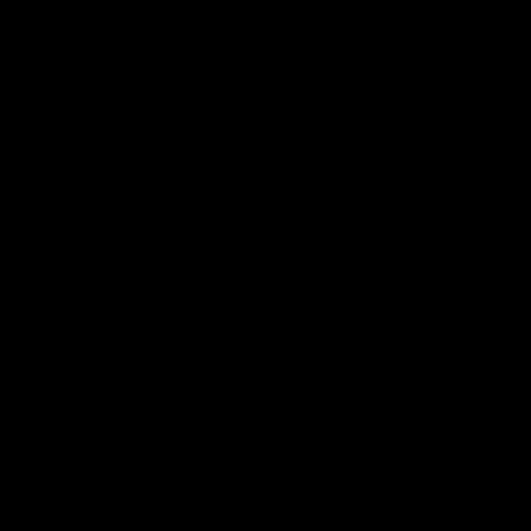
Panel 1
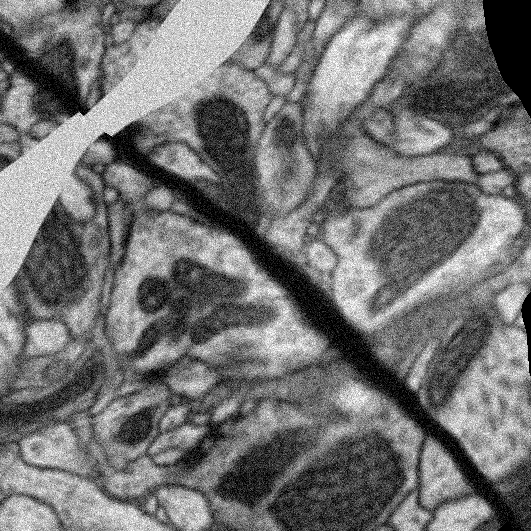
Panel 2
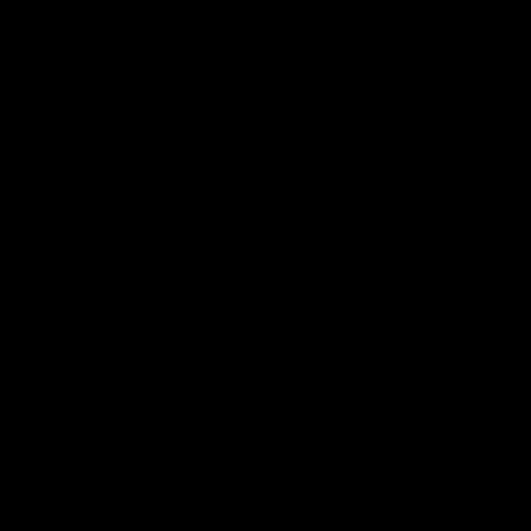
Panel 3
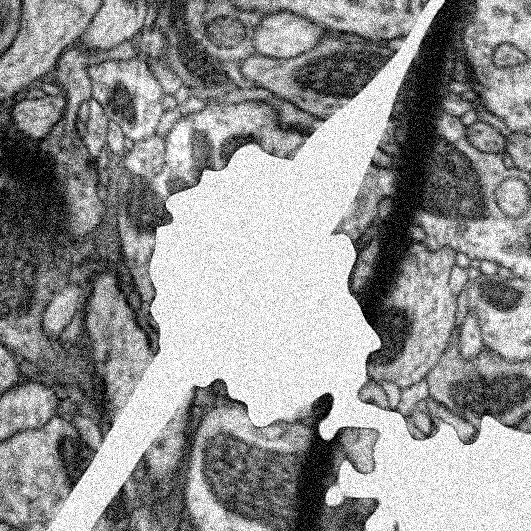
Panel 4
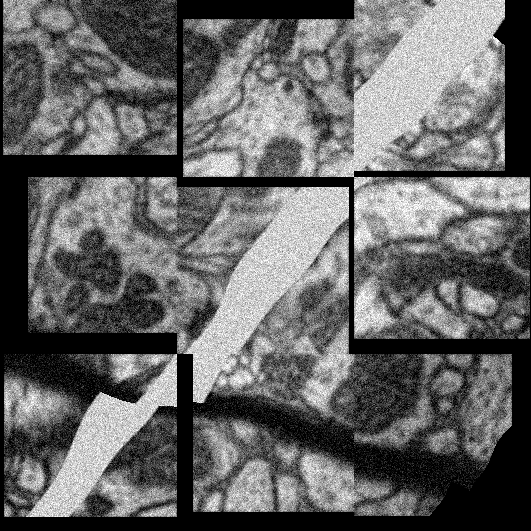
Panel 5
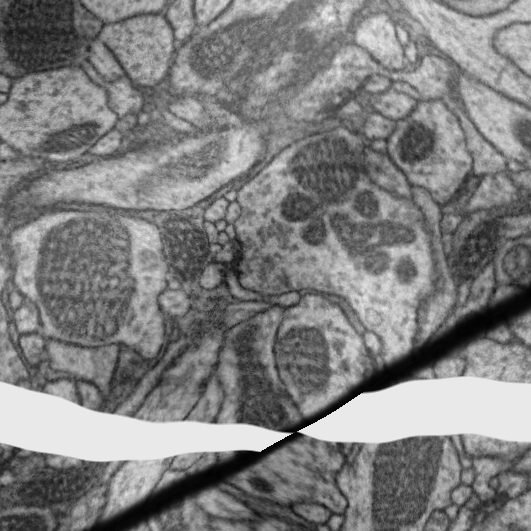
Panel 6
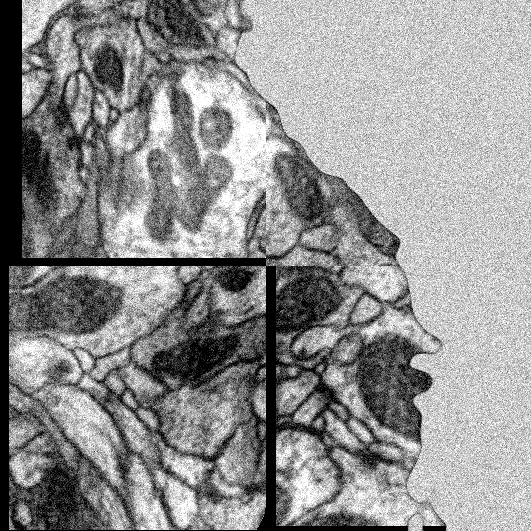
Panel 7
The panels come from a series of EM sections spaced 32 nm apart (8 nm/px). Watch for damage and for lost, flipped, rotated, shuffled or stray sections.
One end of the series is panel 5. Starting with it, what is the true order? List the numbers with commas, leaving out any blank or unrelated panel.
5, 6, 4, 7, 2

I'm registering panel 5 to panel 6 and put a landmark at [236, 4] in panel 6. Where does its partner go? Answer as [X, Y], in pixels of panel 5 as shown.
[133, 507]

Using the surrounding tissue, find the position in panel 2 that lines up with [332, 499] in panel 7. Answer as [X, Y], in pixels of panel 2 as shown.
[187, 142]

